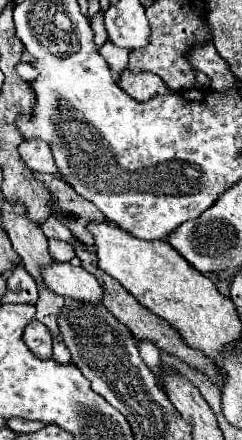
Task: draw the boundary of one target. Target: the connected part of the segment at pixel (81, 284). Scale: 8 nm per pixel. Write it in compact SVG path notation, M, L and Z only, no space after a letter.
M53 262L49 266L41 266L41 276L55 294L83 302L101 302L101 284L81 266L75 268L69 262Z

